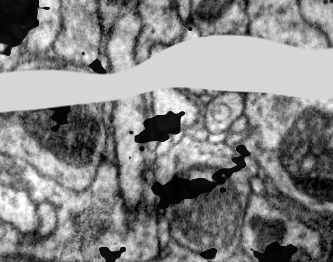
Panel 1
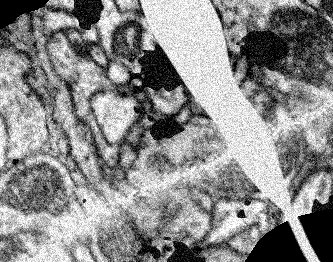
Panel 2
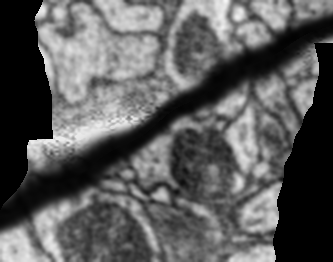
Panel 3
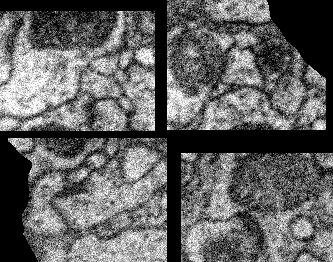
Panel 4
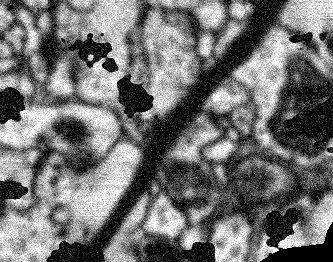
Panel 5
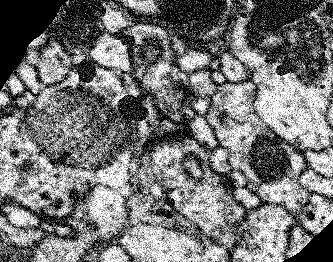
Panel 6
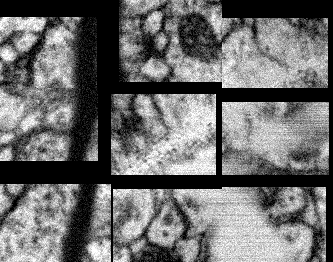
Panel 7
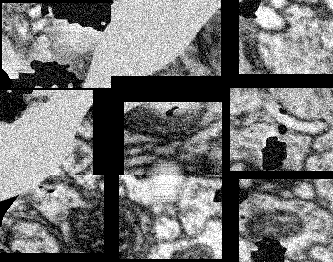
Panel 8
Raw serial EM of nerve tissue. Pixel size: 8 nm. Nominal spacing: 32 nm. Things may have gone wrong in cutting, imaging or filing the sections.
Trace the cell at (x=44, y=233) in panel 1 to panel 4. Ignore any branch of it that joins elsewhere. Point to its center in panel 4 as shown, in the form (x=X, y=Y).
(x=302, y=227)

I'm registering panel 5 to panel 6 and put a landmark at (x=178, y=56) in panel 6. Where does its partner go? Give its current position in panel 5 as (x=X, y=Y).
(x=206, y=163)

